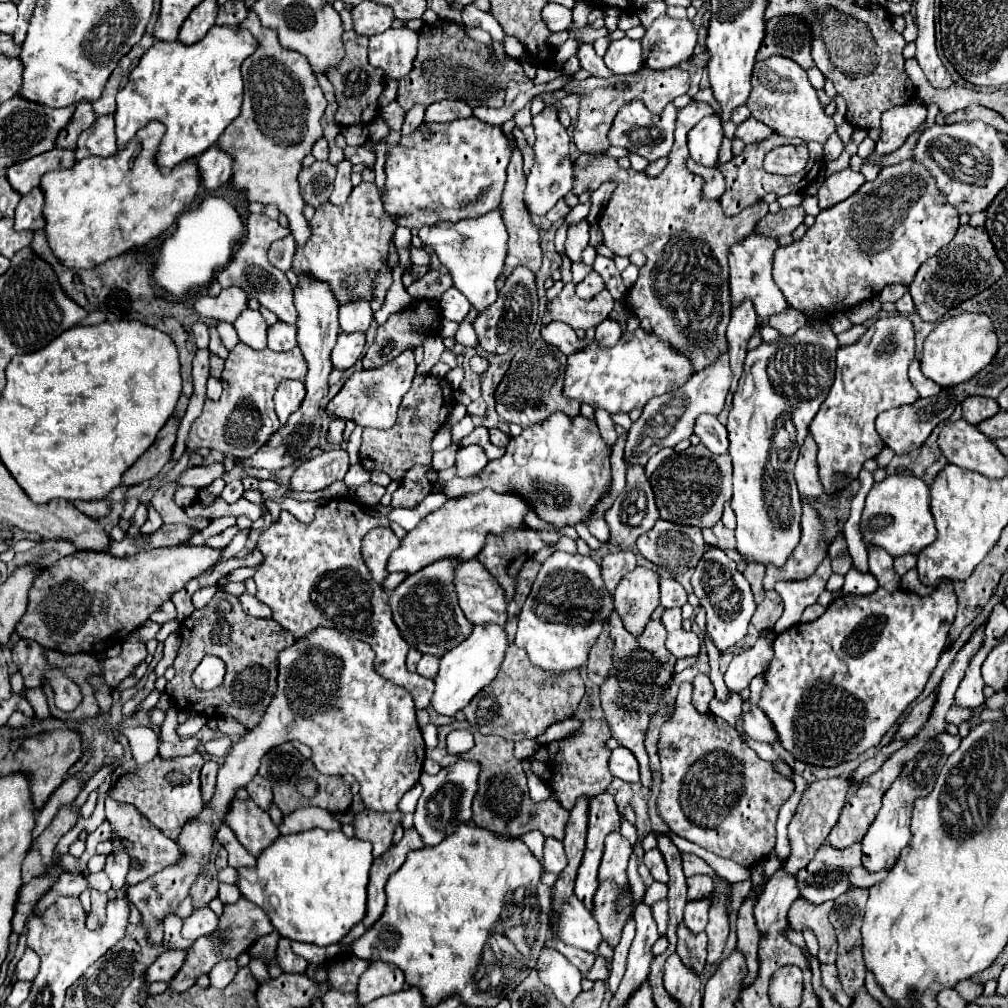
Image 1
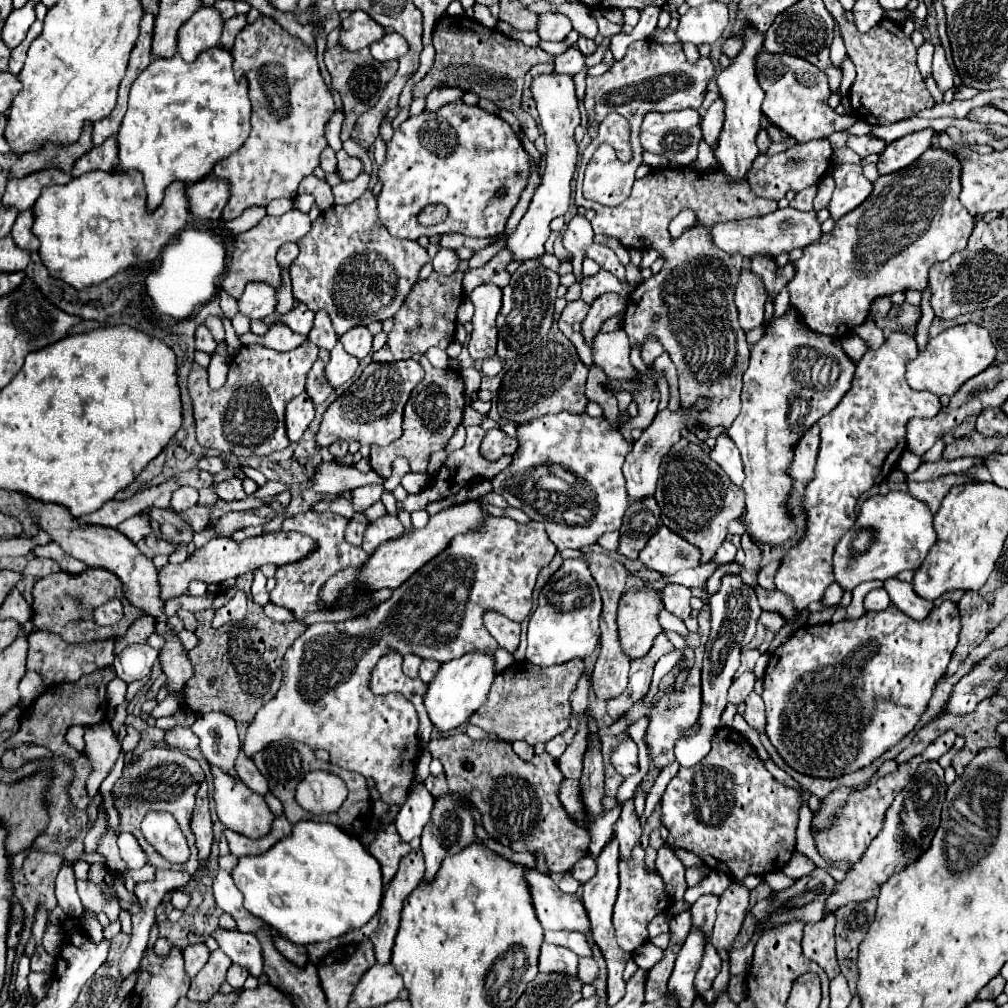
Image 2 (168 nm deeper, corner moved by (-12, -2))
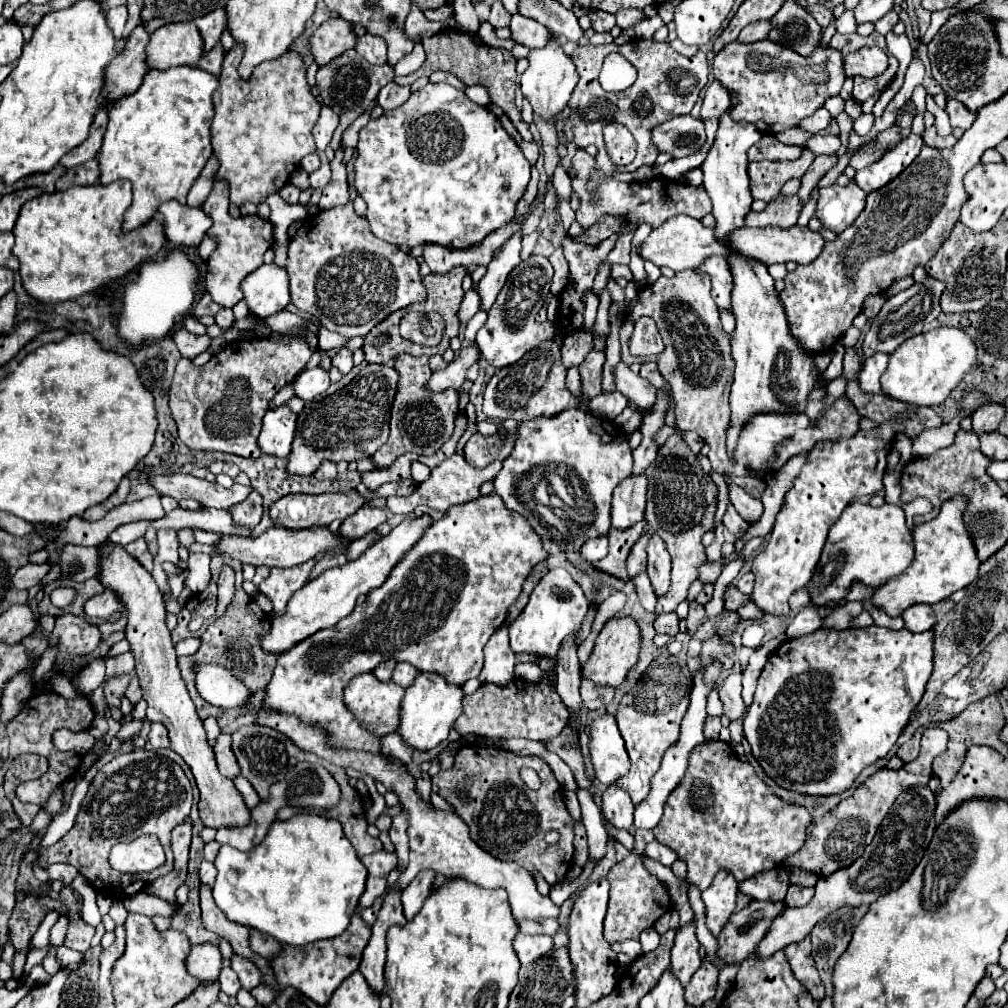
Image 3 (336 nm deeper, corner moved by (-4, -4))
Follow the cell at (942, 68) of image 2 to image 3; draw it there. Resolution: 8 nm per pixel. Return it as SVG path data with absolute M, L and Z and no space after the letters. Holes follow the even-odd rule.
M927 95L927 111L933 113L933 117L935 117L937 133L939 133L939 135L949 135L949 133L951 133L951 125L949 125L947 113L945 113L945 109L941 109L941 107L937 107L937 105L933 103L933 97L931 97L931 95Z

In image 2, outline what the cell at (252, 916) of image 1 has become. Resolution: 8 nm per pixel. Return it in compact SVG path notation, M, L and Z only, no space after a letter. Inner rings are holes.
M213 951L207 965L199 971L197 977L191 979L191 987L187 997L191 1001L207 1001L211 995L215 995L225 981L225 973L231 967L231 959L223 951Z

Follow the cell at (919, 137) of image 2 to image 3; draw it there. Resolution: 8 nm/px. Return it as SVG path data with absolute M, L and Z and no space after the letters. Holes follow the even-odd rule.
M911 133L895 149L891 149L881 161L873 163L871 167L865 167L865 169L857 171L855 183L865 193L871 193L871 191L877 191L877 189L885 187L891 179L895 179L903 169L907 169L915 161L921 147L923 147L921 137Z

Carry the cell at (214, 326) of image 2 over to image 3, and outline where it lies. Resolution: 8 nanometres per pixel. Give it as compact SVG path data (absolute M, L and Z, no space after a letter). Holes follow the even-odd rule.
M187 315L183 319L183 329L187 329L189 333L195 333L195 335L205 335L205 327L193 315Z

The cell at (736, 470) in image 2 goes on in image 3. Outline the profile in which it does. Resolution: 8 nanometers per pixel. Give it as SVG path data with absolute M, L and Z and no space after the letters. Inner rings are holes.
M729 481L729 499L735 505L737 513L747 521L747 523L757 523L761 513L763 513L763 503L755 497L751 497L749 493L745 493L741 487L737 487L735 483Z

